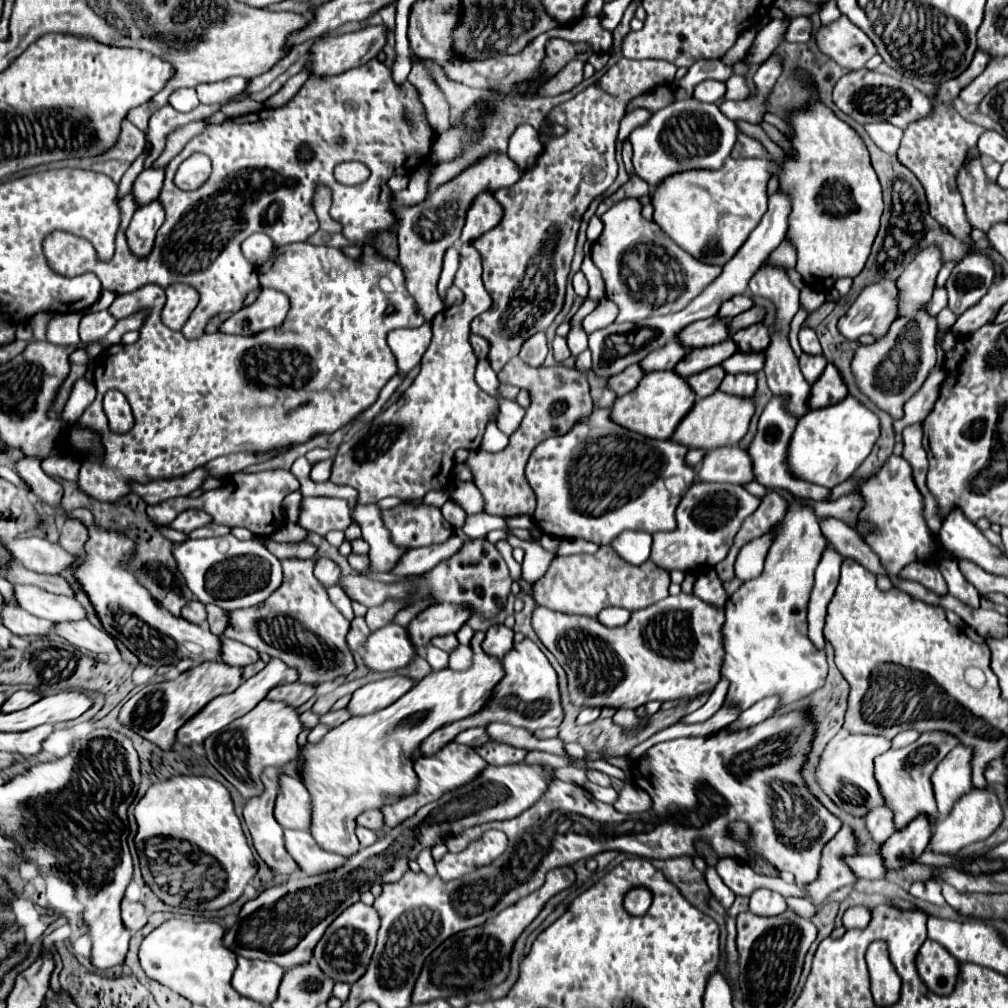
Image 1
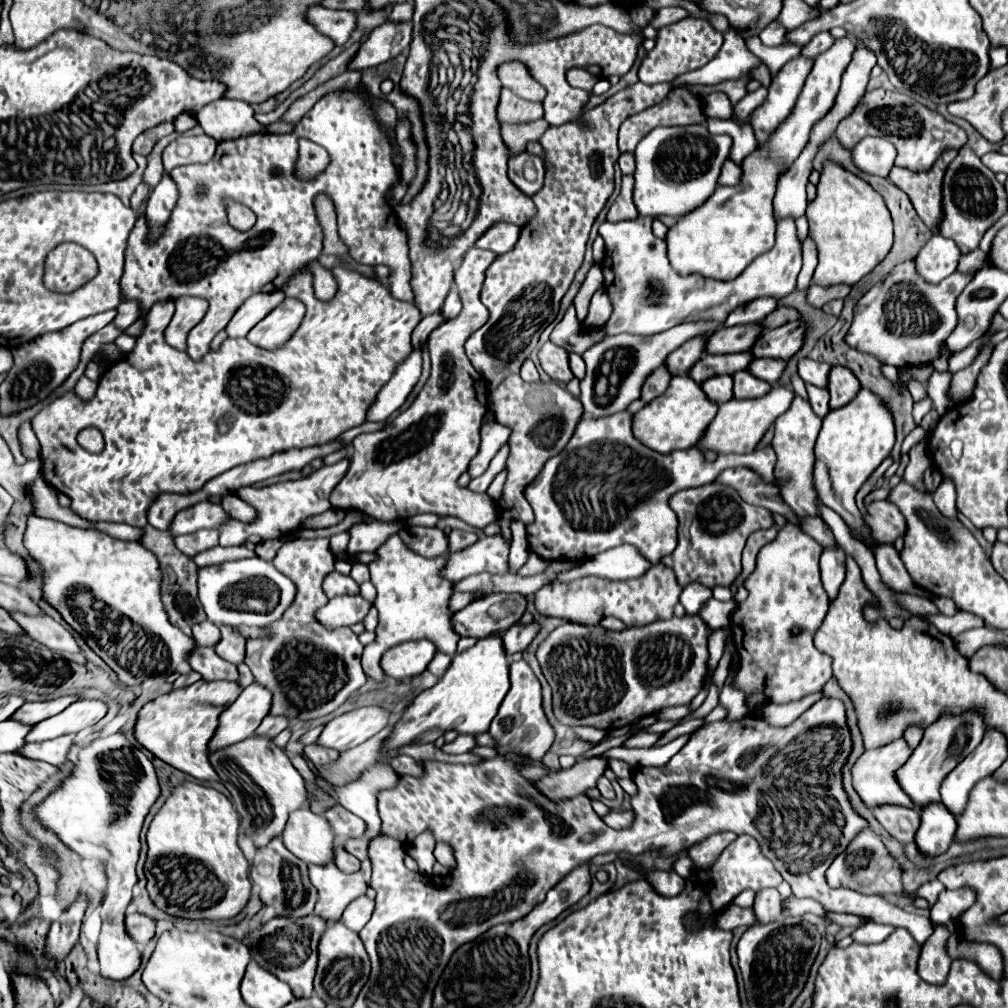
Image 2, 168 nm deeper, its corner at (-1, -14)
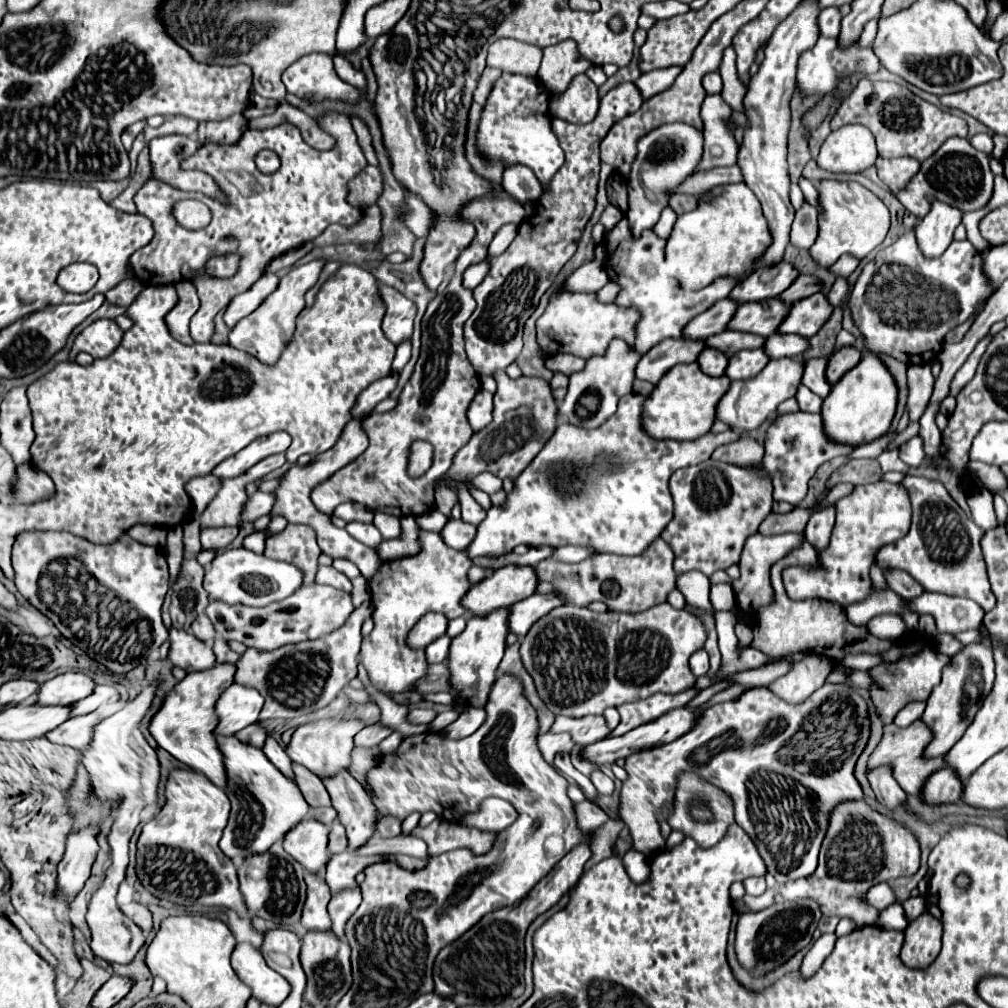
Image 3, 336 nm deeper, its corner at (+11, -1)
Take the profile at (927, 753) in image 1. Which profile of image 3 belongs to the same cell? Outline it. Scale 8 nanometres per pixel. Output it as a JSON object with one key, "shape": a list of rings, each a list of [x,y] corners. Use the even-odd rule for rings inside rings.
{"shape":[[[986,643],[966,645],[960,653],[952,657],[952,663],[942,673],[942,683],[934,687],[932,695],[926,701],[926,711],[922,715],[922,721],[932,731],[932,743],[926,745],[924,757],[928,759],[940,757],[954,747],[954,743],[964,735],[966,727],[972,723],[986,695],[992,691],[994,677],[996,675],[994,675],[992,649]]]}

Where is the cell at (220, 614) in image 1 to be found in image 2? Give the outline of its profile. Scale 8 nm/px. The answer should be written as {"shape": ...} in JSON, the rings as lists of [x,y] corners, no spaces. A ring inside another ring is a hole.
{"shape":[[[222,626],[220,632],[222,632],[222,640],[214,646],[214,650],[232,664],[244,662],[246,640],[242,640],[240,636],[234,636],[234,632],[230,632],[230,626]]]}

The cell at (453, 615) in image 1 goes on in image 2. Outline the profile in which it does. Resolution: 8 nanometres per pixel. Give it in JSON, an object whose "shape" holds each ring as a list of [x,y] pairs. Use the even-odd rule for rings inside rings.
{"shape":[[[486,594],[454,614],[454,630],[460,636],[474,638],[484,638],[494,632],[506,632],[522,618],[526,604],[528,602],[524,594]]]}

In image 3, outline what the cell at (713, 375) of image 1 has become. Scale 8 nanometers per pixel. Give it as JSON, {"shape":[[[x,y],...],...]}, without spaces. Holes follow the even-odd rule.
{"shape":[[[706,349],[700,357],[698,357],[698,365],[702,367],[702,371],[710,377],[722,377],[724,369],[728,365],[728,357],[720,355],[714,349]]]}

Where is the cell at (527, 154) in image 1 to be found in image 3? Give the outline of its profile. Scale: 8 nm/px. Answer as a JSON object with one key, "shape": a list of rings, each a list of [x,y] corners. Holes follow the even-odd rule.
{"shape":[[[518,163],[518,167],[504,169],[502,187],[506,187],[506,193],[520,203],[534,203],[542,193],[538,177],[528,167],[522,167],[522,163]]]}

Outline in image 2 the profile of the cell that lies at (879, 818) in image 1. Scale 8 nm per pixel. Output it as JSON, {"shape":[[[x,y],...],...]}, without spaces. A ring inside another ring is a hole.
{"shape":[[[884,804],[884,806],[876,806],[874,808],[876,818],[880,820],[880,824],[902,844],[908,844],[914,840],[916,830],[920,826],[920,812],[912,810],[912,808],[904,808],[904,806],[892,806],[892,804]]]}

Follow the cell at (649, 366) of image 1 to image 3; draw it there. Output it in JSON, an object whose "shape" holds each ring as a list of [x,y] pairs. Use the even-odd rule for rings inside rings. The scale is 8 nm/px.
{"shape":[[[722,299],[716,305],[712,305],[708,311],[700,313],[698,317],[692,319],[682,331],[684,339],[706,339],[710,335],[722,333],[726,329],[726,323],[736,311],[736,303],[732,299]]]}

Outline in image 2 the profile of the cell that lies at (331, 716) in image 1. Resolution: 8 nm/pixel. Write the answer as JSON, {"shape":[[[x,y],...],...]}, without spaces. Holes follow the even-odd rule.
{"shape":[[[310,744],[304,748],[306,758],[318,768],[318,766],[328,766],[338,760],[338,752],[330,752],[330,748],[318,748],[318,744]]]}

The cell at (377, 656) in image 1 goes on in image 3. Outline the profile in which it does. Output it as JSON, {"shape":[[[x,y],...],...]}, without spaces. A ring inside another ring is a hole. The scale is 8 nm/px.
{"shape":[[[428,613],[424,615],[412,629],[408,635],[408,643],[410,647],[418,647],[424,649],[426,645],[430,645],[434,639],[438,639],[440,635],[444,635],[446,631],[446,617],[438,615],[438,613]]]}

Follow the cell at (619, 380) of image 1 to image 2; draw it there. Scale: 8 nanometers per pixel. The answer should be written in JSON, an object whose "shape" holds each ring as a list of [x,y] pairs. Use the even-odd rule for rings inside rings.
{"shape":[[[662,364],[660,368],[656,368],[656,370],[648,376],[648,380],[646,380],[646,384],[644,384],[642,400],[644,400],[644,402],[650,402],[650,400],[662,396],[662,394],[666,392],[668,384],[670,384],[670,378],[672,378],[672,372],[668,370],[666,364]]]}

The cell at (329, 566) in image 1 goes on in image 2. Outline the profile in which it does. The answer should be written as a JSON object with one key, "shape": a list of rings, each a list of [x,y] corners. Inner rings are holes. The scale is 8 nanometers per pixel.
{"shape":[[[330,572],[330,576],[326,576],[324,592],[328,598],[342,596],[342,594],[360,594],[358,584],[350,576],[342,576],[338,572]]]}

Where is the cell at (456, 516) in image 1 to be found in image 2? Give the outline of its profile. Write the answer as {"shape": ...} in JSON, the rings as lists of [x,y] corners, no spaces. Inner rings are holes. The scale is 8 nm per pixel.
{"shape":[[[452,530],[448,536],[448,548],[450,552],[460,552],[468,546],[472,546],[478,540],[476,532],[464,532],[464,530]]]}

